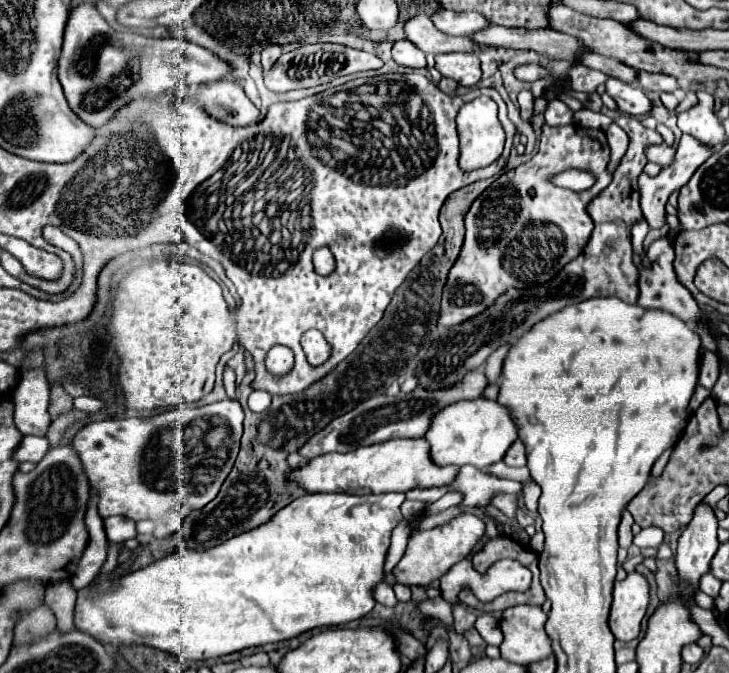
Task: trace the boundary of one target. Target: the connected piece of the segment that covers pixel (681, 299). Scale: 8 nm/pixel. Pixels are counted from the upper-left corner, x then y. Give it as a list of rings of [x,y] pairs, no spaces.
[[[667,237],[656,240],[646,249],[646,255],[651,263],[650,269],[642,269],[642,281],[640,281],[640,299],[638,305],[646,309],[662,309],[668,313],[674,313],[682,321],[700,321],[702,311],[694,297],[688,293],[688,289],[678,281],[678,275],[674,271],[673,262],[675,260],[675,251],[673,243]]]

